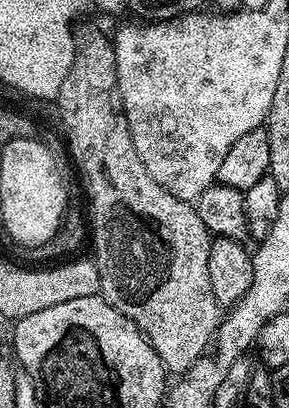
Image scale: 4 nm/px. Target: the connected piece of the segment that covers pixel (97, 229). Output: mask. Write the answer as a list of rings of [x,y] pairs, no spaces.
[[[95,27],[78,28],[75,41],[75,60],[69,69],[69,77],[65,77],[65,81],[61,85],[57,104],[59,103],[59,119],[63,122],[64,133],[67,134],[67,151],[71,154],[76,169],[79,170],[79,179],[83,182],[84,189],[87,190],[88,201],[91,202],[89,239],[92,244],[95,242],[93,262],[99,270],[99,289],[102,298],[106,299],[108,303],[112,303],[122,315],[133,321],[133,325],[137,325],[141,329],[141,333],[153,345],[153,349],[157,349],[157,357],[161,357],[168,372],[172,376],[179,377],[208,354],[221,322],[221,308],[219,302],[213,297],[213,285],[209,285],[209,249],[213,236],[210,231],[205,229],[205,221],[201,221],[198,206],[192,205],[188,200],[173,197],[173,193],[169,193],[164,187],[157,185],[157,181],[153,181],[153,177],[149,177],[149,169],[145,169],[141,157],[137,157],[137,153],[133,149],[133,139],[127,128],[127,120],[124,119],[122,110],[117,106],[116,87],[115,49],[112,40],[108,36],[106,39]]]

